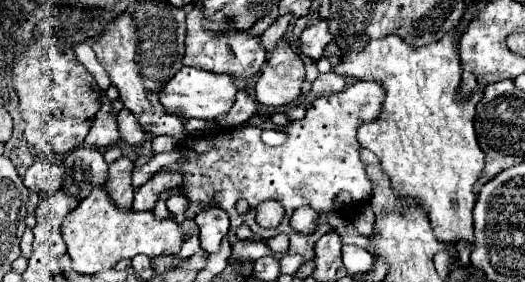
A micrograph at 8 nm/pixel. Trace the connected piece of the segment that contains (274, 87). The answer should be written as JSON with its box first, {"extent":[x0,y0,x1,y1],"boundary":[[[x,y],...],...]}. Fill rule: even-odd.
{"extent":[256,40,304,108],"boundary":[[[280,40],[274,52],[268,54],[266,66],[256,84],[256,98],[264,106],[282,108],[298,100],[304,82],[304,62],[290,48],[286,40]]]}

